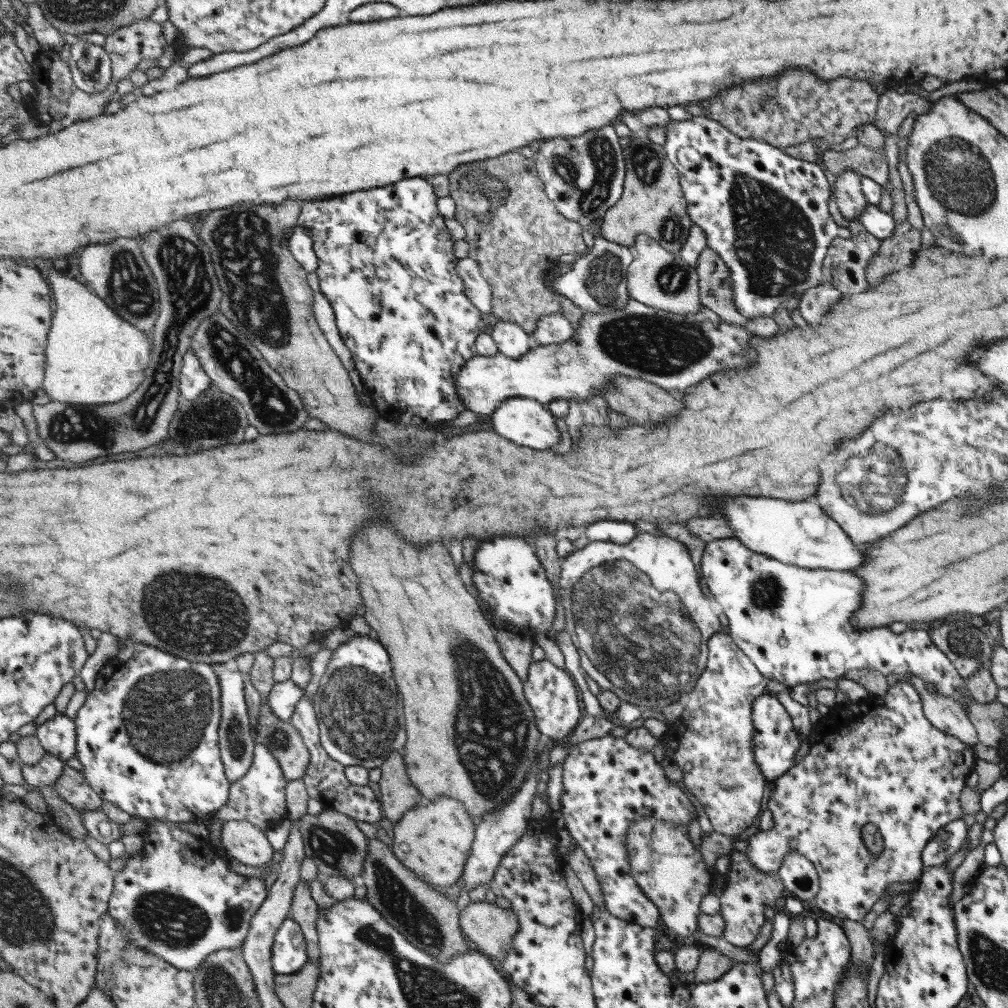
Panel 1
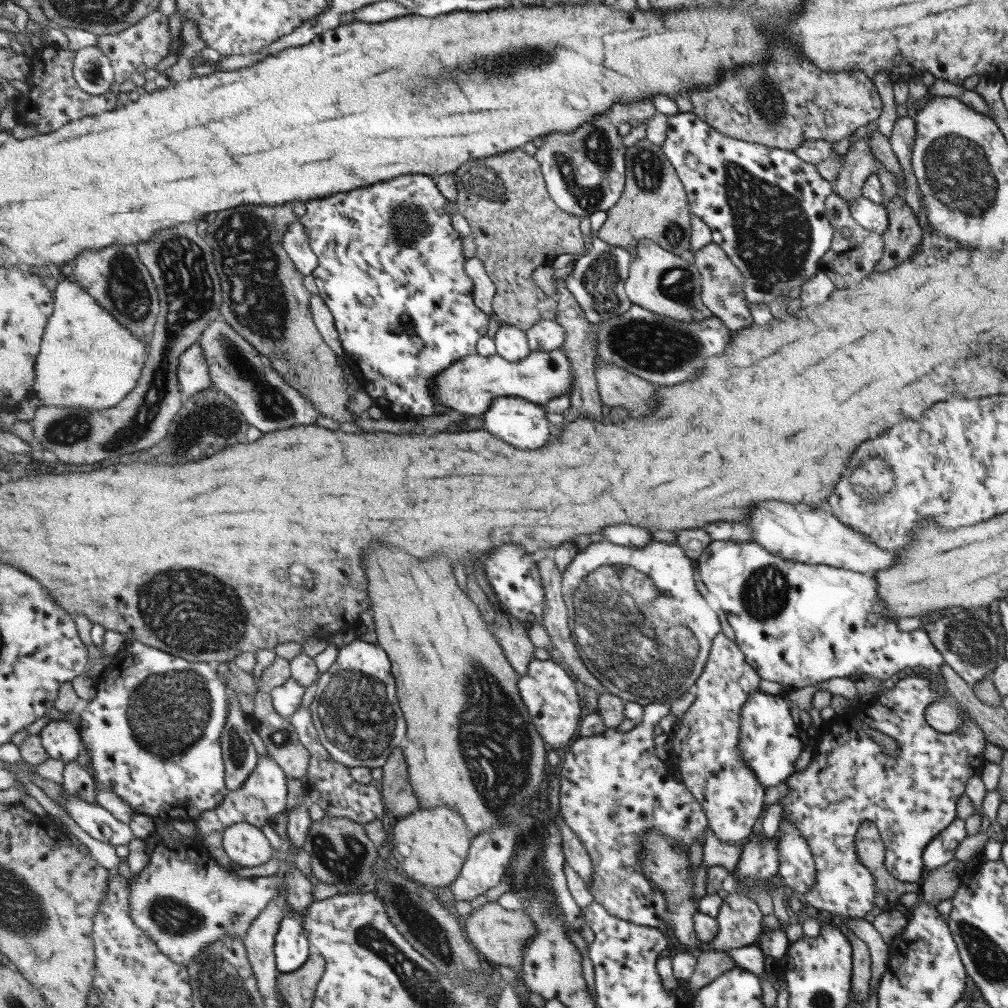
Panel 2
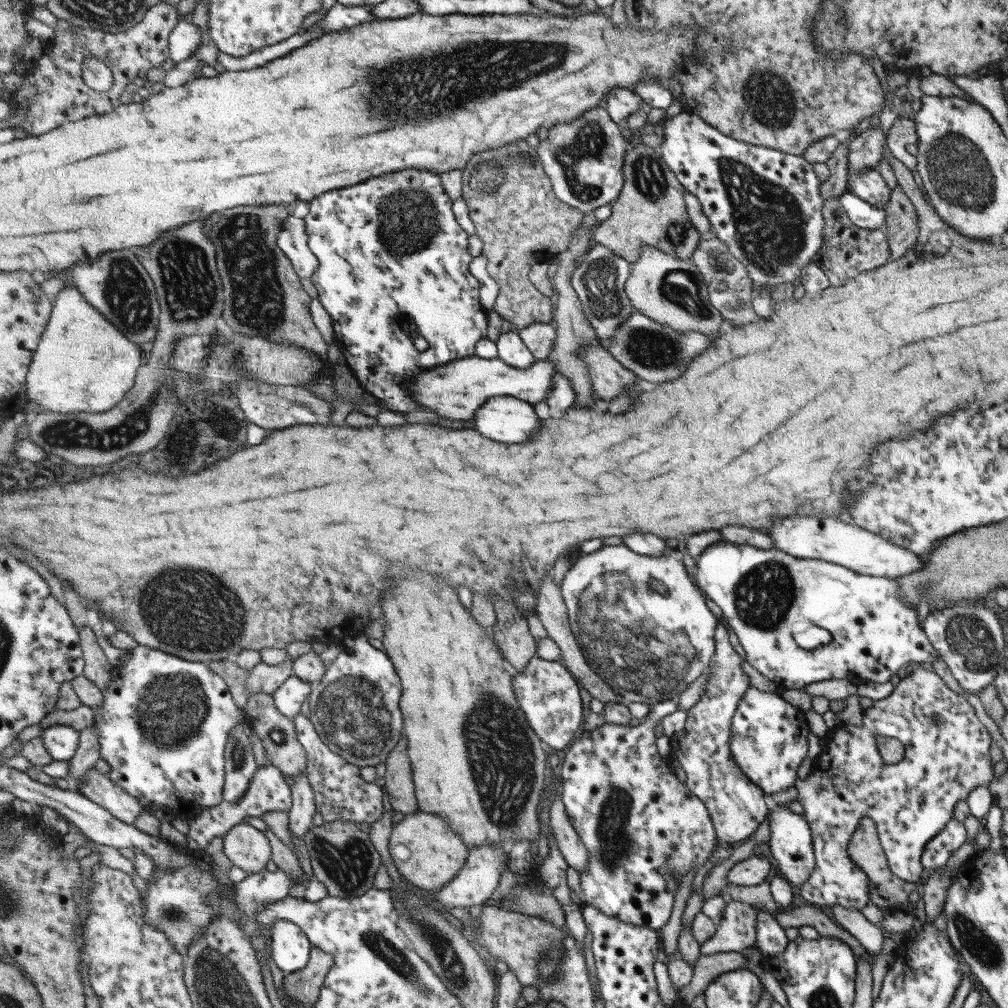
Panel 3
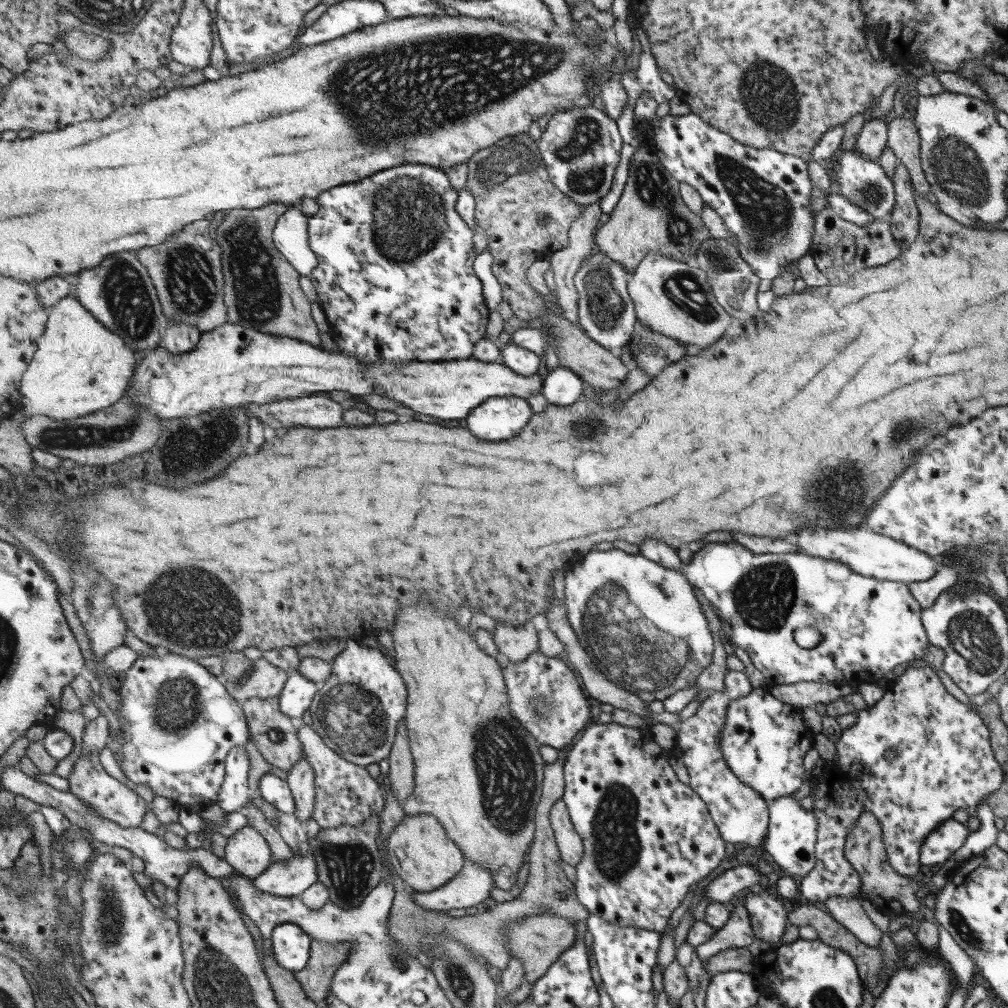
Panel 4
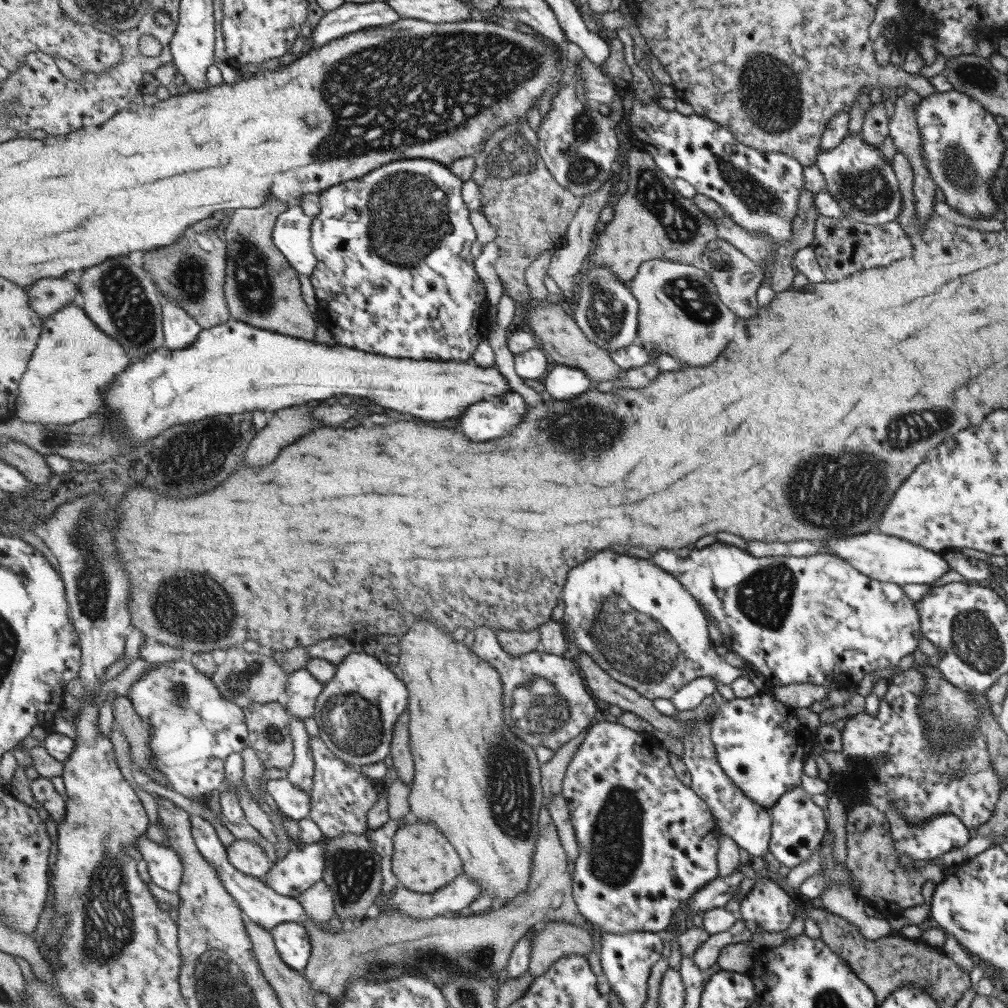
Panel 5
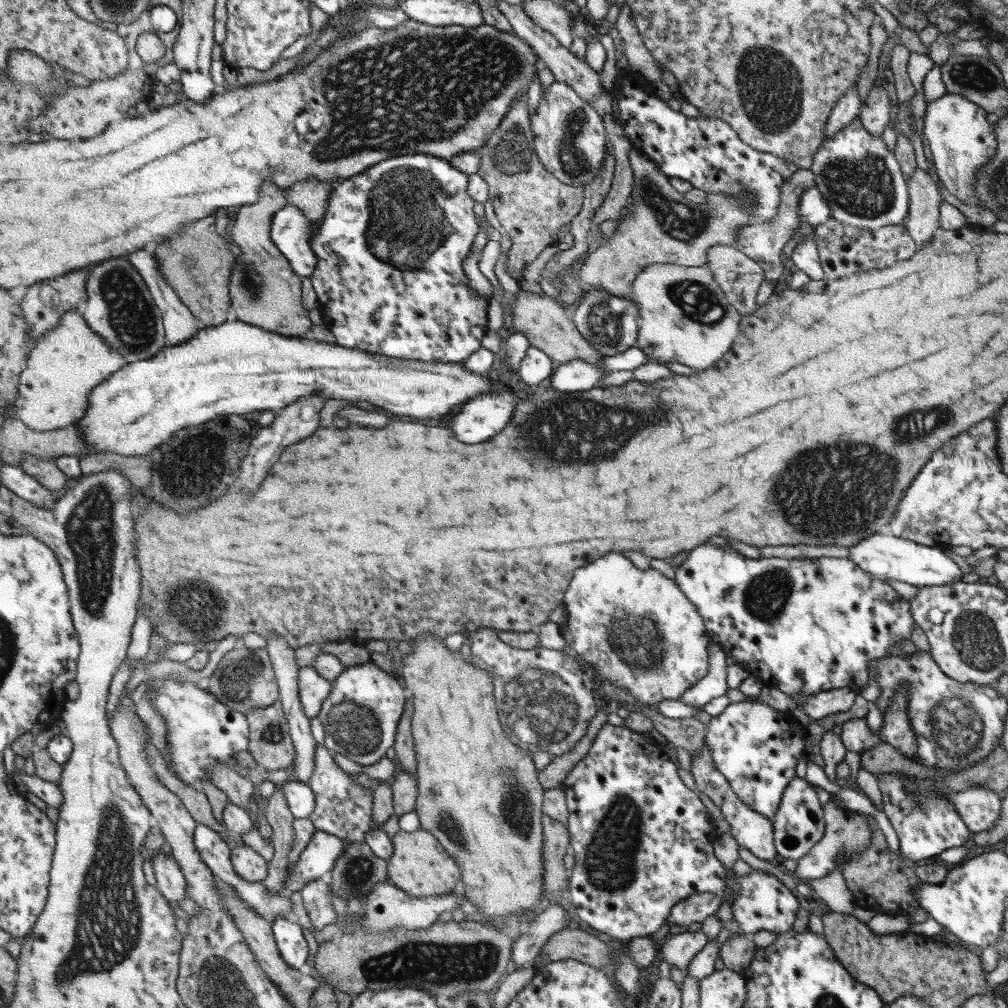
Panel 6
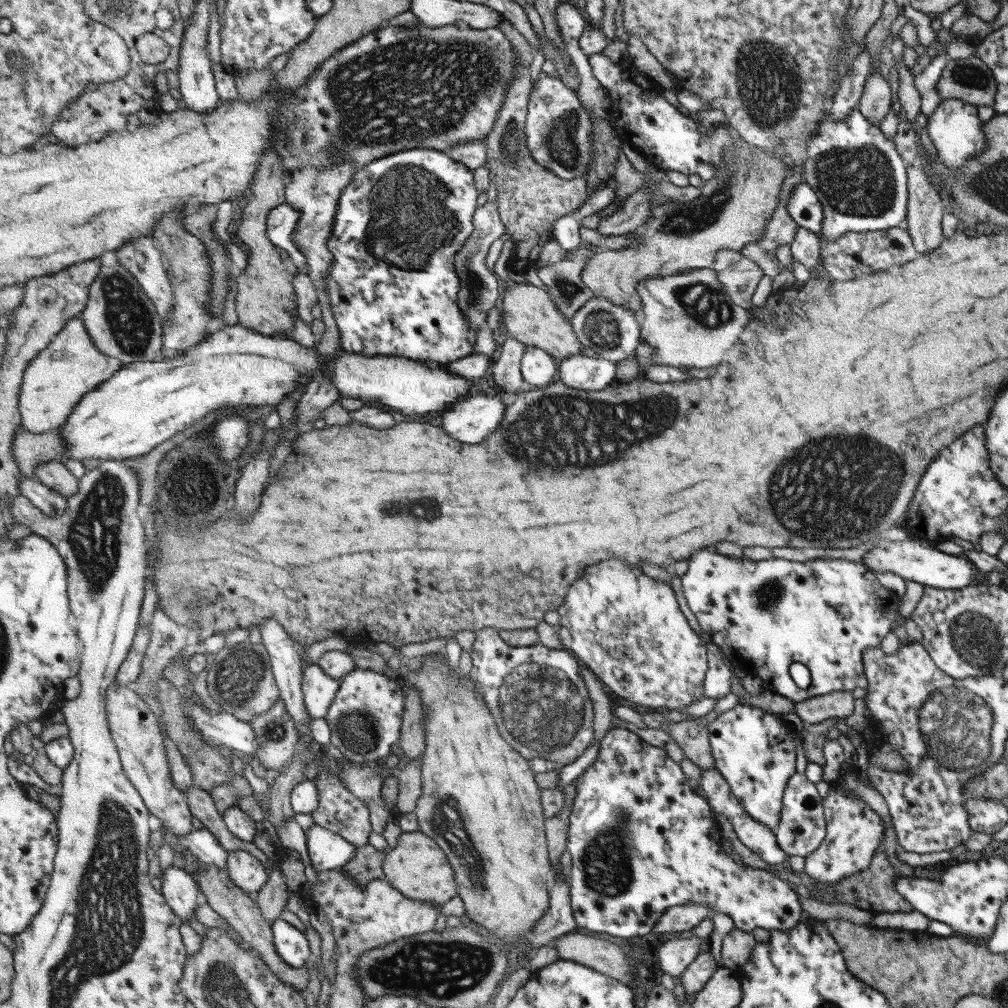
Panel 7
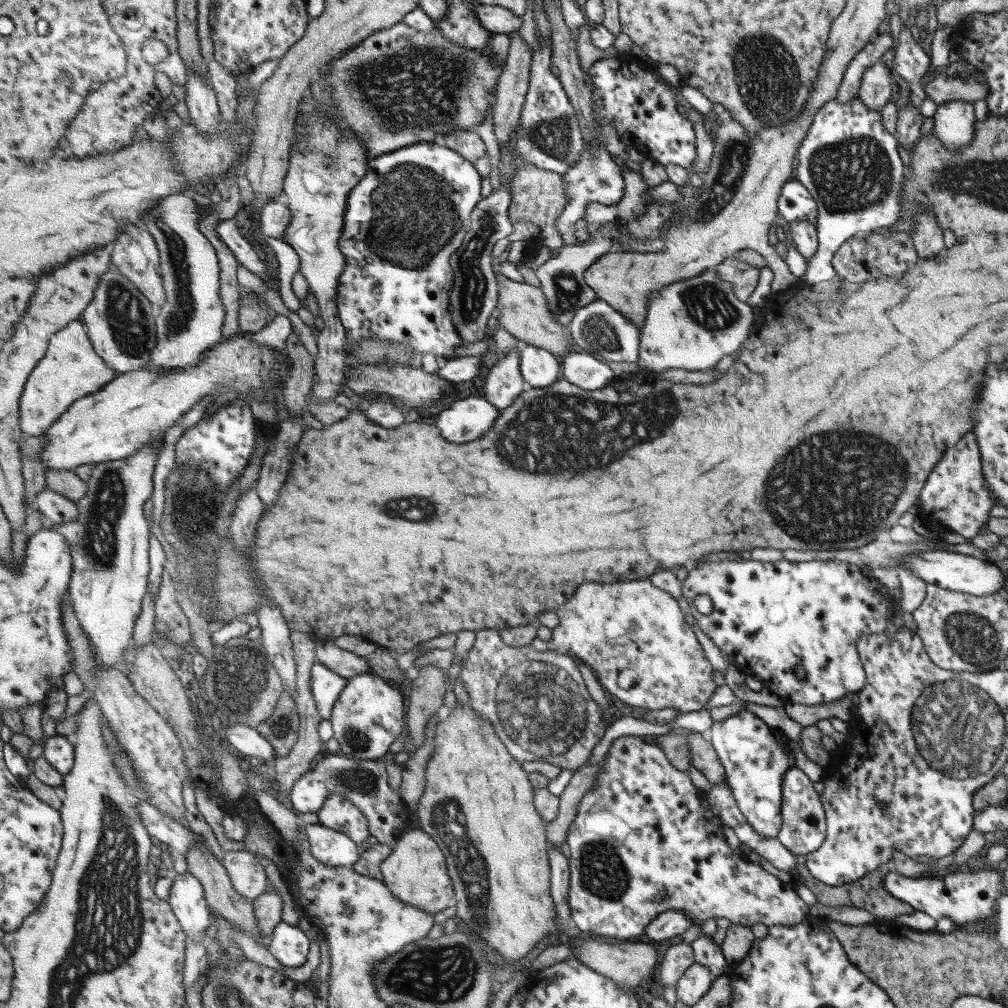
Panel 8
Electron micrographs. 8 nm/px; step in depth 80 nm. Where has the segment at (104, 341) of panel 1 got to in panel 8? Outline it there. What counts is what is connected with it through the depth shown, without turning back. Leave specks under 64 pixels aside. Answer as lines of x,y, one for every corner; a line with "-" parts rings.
72,321
66,329
55,333
50,340
46,356
30,374
26,383
20,410
22,429
26,435
44,436
45,431
65,414
80,398
99,392
117,376
113,366
95,350
86,325

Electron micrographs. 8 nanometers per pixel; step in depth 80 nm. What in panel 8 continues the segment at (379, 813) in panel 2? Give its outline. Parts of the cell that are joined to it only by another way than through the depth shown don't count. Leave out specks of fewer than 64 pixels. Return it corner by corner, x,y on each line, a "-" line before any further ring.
343,795
329,797
318,816
319,824
347,834
359,845
372,835
367,817

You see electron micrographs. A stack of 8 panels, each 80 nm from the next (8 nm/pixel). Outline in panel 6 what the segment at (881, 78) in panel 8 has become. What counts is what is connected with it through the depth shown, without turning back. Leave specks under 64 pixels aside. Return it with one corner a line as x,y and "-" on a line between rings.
874,85
860,104
857,118
869,134
880,136
889,121
891,100
887,97
883,86

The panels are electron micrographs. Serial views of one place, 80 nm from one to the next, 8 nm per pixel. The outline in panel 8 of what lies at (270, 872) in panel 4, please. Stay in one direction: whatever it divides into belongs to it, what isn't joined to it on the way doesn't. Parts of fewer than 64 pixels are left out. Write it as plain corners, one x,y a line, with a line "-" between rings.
306,825
313,854
324,864
332,867
353,867
360,861
363,850
347,834
328,826

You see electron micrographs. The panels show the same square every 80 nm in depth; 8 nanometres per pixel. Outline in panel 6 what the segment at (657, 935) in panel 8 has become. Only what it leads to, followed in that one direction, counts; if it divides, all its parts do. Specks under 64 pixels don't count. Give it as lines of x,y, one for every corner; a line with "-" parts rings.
710,892
692,894
673,907
663,926
667,926
667,923
673,926
688,926
691,922
701,922
706,916
714,914
720,903
720,898

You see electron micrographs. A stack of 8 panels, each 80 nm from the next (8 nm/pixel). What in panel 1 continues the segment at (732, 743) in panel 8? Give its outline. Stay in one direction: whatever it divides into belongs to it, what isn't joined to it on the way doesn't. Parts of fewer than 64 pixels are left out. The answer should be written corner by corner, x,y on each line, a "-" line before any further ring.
765,693
751,702
751,723
753,723
752,753
754,763
767,783
773,783
780,774
787,772
794,764
795,752
801,740
793,730
791,720
785,708
773,695

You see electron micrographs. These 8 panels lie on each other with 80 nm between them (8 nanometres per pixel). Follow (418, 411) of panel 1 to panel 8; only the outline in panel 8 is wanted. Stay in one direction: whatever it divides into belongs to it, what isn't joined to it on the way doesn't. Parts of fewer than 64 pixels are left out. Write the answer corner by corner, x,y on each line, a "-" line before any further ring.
443,141
420,142
417,145
406,146
393,152
375,157
368,165
368,171
363,181
355,187
347,201
346,226
339,241
339,248
347,260
345,272
338,286
338,309
339,318
346,329
349,343
360,343
363,340
377,340
386,343
393,341
396,346
411,347
418,356
425,352
433,353
437,360
455,358
452,357
453,346
466,344
462,335
458,333
458,324
455,324
454,312
450,310
450,296
456,284
454,267
451,258
462,249
466,234
472,228
472,215
481,201
481,179
482,174
474,162
468,161
456,150
451,150

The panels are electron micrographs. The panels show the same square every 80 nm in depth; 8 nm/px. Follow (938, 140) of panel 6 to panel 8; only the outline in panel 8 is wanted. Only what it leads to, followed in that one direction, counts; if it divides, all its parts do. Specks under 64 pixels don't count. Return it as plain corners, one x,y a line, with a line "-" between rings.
956,100
938,104
932,119
932,133
948,152
966,148
970,143
975,120
972,103

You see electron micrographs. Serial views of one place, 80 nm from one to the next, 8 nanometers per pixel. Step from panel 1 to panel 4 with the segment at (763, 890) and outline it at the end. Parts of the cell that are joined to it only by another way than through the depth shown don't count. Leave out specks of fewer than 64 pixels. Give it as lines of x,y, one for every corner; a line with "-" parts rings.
737,904
735,905
733,911
729,913
727,922
725,922
721,928
716,929
714,934
707,940
707,942
698,945
694,948
694,950
696,951
698,958
701,959
703,966
703,962
707,962
714,954
717,954
719,951
747,947
753,942
753,939
754,935
749,924
747,911
745,910
743,904

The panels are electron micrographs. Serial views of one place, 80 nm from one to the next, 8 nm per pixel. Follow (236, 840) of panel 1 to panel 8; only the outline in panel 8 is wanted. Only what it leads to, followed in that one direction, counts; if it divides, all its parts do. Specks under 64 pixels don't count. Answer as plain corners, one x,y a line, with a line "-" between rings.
228,851
223,864
230,874
235,890
249,900
257,900
270,887
263,864
251,851

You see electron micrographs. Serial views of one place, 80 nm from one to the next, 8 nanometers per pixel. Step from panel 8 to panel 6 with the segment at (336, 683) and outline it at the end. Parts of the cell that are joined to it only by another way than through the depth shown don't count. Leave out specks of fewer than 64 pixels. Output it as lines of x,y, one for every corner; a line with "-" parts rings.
312,666
305,667
299,672
299,696
303,710
309,718
318,717
323,711
323,704
331,691
333,682
325,680

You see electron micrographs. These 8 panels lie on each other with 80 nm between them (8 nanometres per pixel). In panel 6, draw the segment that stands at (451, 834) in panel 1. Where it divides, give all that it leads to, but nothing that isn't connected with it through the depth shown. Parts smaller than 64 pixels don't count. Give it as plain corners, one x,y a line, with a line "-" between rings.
400,828
393,837
393,846
393,854
387,860
388,878
407,894
415,897
445,896
460,888
462,867
433,832
421,828
409,832

